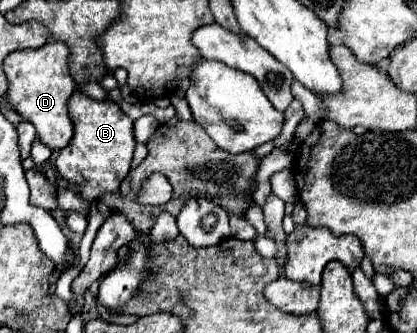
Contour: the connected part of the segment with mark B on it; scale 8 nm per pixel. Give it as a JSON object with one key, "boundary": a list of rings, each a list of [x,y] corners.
{"boundary":[[[75,91],[69,99],[69,117],[73,121],[73,137],[69,145],[59,151],[59,173],[89,203],[97,201],[103,193],[119,191],[121,181],[131,169],[131,159],[135,151],[133,119],[125,115],[115,101],[97,101],[81,91]]]}

